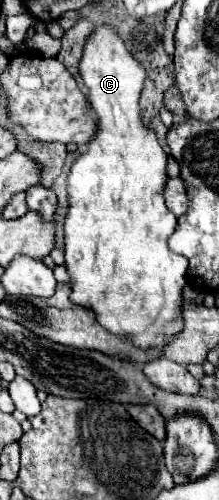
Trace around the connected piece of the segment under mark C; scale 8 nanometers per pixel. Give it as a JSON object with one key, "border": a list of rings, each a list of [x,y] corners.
{"border":[[[102,25],[98,27],[86,41],[84,47],[84,57],[80,61],[80,79],[82,85],[86,89],[86,97],[92,105],[92,109],[98,115],[98,131],[94,135],[94,139],[88,143],[88,151],[82,153],[78,157],[78,161],[72,165],[72,171],[68,175],[68,195],[70,195],[70,205],[68,205],[68,213],[64,219],[64,239],[66,239],[66,271],[70,275],[70,283],[72,283],[72,301],[84,309],[92,309],[98,323],[108,329],[110,333],[118,335],[118,337],[126,337],[132,341],[132,345],[140,347],[140,349],[148,349],[148,347],[162,347],[168,341],[172,341],[180,329],[184,327],[182,317],[180,317],[180,309],[182,309],[182,289],[186,285],[186,269],[188,269],[188,261],[182,255],[176,255],[168,249],[168,237],[174,233],[174,225],[176,225],[176,217],[166,209],[164,205],[164,185],[166,185],[166,153],[162,151],[156,135],[140,121],[140,107],[138,107],[138,99],[144,87],[144,69],[142,65],[126,51],[124,43],[120,41],[120,37],[116,35],[116,31],[110,25]]]}

